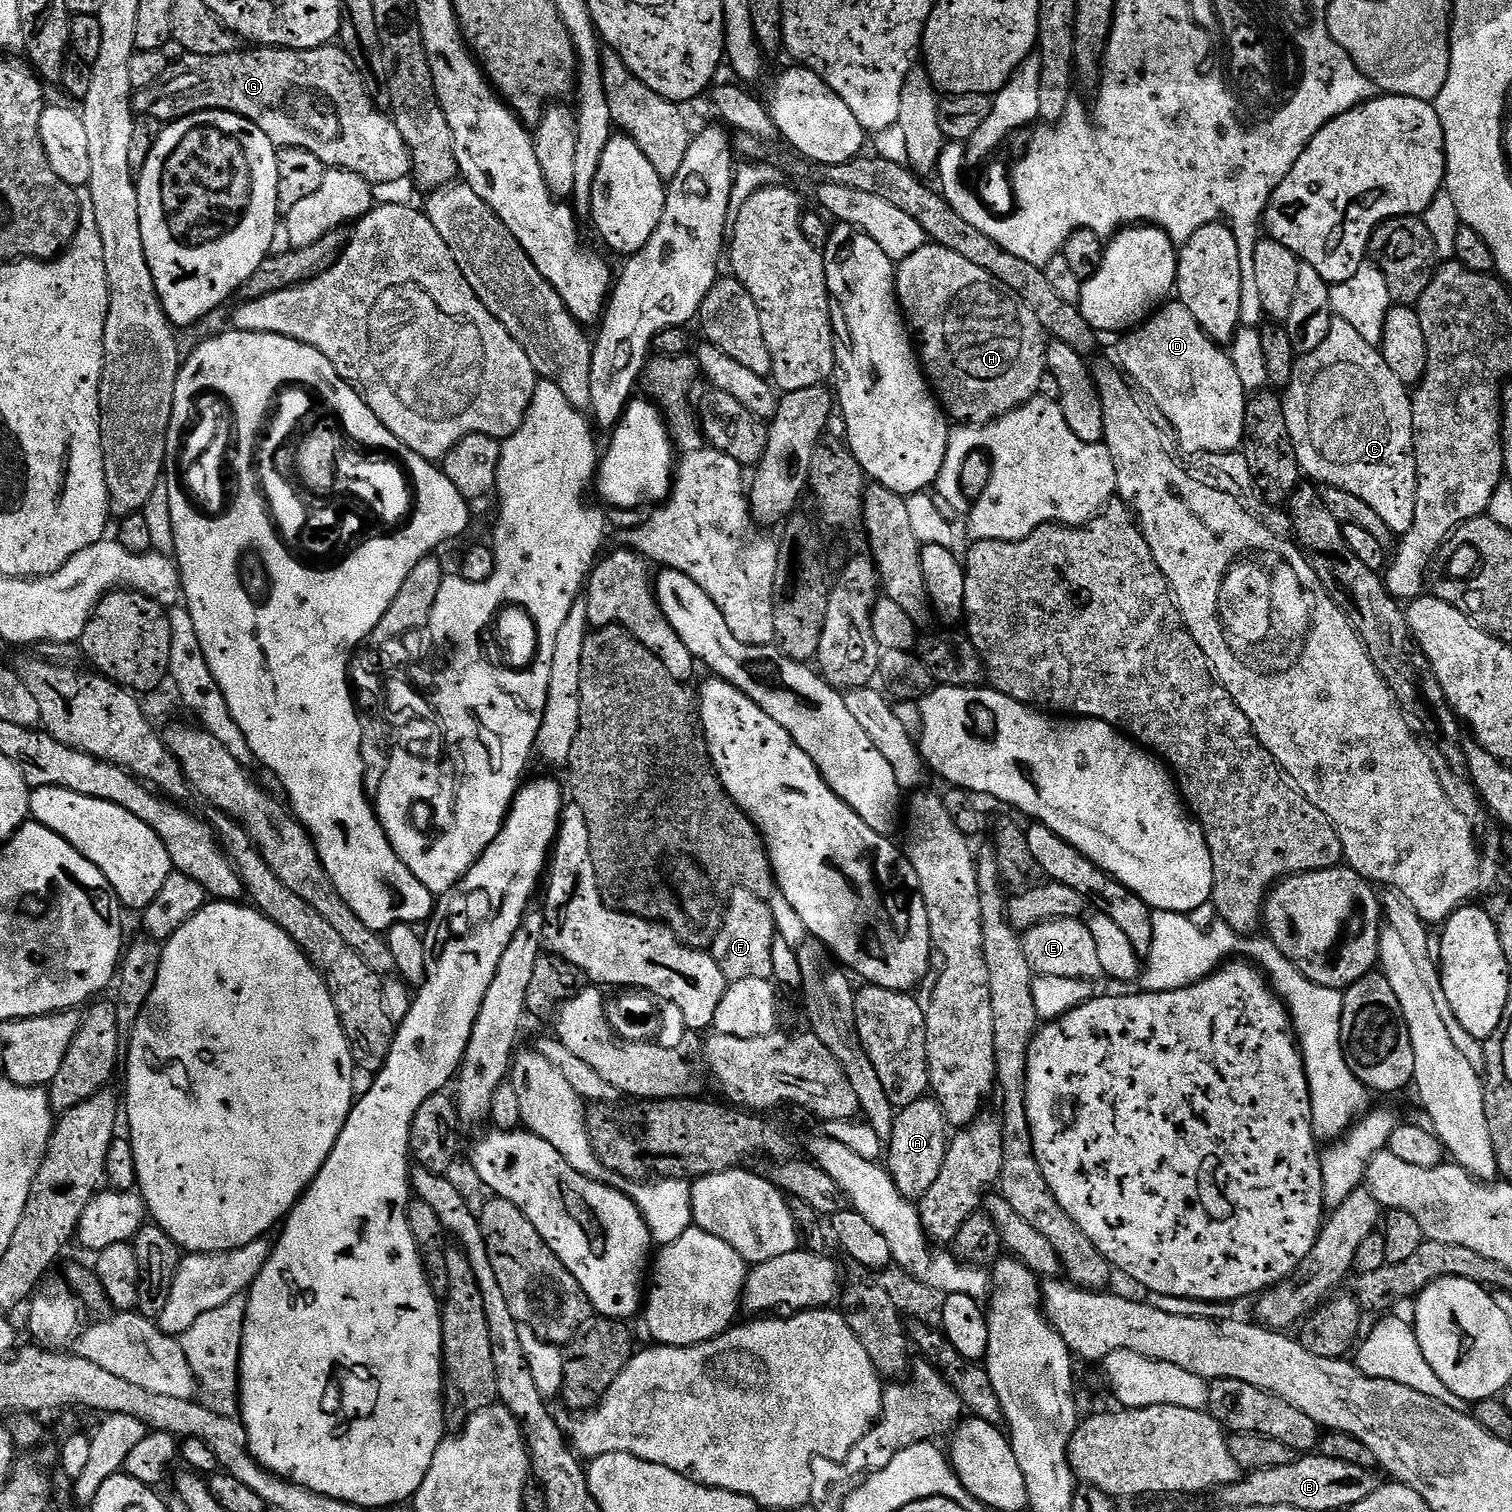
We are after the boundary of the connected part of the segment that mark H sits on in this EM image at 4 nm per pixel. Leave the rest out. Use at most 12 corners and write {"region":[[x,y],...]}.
{"region":[[925,242],[896,299],[940,407],[979,426],[1037,399],[1034,310]]}

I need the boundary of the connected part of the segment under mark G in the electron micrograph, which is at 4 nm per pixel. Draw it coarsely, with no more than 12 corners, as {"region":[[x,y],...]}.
{"region":[[343,47],[184,55],[135,111],[258,125],[371,185],[411,177]]}

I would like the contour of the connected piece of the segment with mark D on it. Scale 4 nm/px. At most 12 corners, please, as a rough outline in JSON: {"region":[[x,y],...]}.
{"region":[[1184,304],[1121,335],[1119,367],[1188,454],[1243,445],[1231,355]]}

